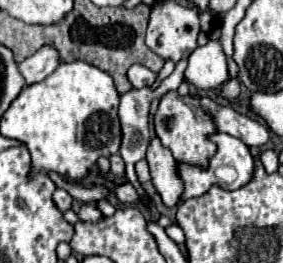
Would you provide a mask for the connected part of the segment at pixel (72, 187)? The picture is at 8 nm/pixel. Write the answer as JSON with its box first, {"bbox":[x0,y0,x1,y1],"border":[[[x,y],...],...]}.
{"bbox":[49,173,107,203],"border":[[[49,173],[49,177],[57,183],[57,187],[69,191],[73,199],[83,201],[83,203],[89,203],[89,201],[95,203],[95,201],[99,201],[101,197],[107,195],[107,187],[103,187],[103,185],[99,185],[99,187],[83,187],[83,185],[79,185],[79,183],[69,183],[69,181],[65,181],[65,179],[63,179],[61,175],[57,175],[57,173]]]}

